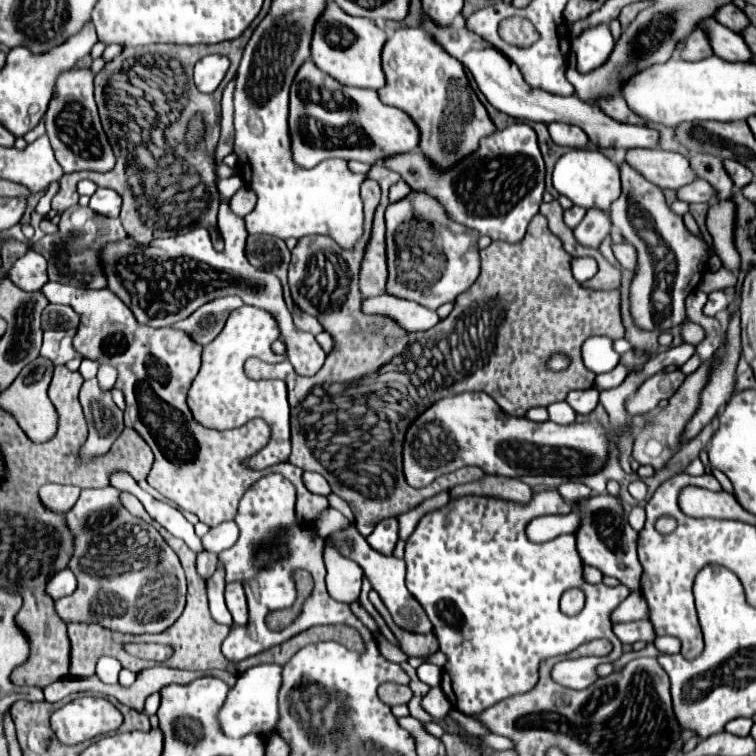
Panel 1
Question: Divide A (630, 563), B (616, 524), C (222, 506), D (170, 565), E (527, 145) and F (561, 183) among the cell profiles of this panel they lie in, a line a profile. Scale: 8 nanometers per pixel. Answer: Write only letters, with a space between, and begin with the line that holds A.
A B
C
D
E
F

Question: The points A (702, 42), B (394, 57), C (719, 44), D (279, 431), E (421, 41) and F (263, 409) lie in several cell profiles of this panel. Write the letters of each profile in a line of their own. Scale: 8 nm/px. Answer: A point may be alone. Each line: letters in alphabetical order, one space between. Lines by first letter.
A
B E
C
D F

